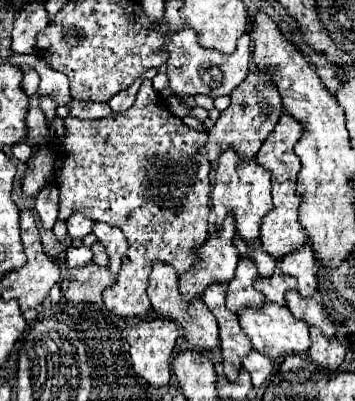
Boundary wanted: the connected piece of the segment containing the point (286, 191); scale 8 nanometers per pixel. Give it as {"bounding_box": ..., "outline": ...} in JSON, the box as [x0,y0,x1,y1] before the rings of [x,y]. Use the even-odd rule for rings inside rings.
{"bounding_box":[256,114,306,260],"outline":[[[284,114],[280,118],[280,122],[276,124],[276,128],[268,134],[268,138],[262,142],[262,148],[260,152],[256,154],[258,158],[258,164],[268,168],[272,172],[272,198],[274,198],[274,208],[262,218],[260,222],[260,236],[262,236],[262,248],[276,256],[276,260],[280,260],[284,254],[292,252],[292,250],[298,250],[304,242],[306,242],[306,232],[304,228],[300,226],[298,222],[298,196],[296,196],[296,174],[298,174],[298,156],[294,154],[294,144],[300,140],[302,136],[302,130],[304,126]]]}

